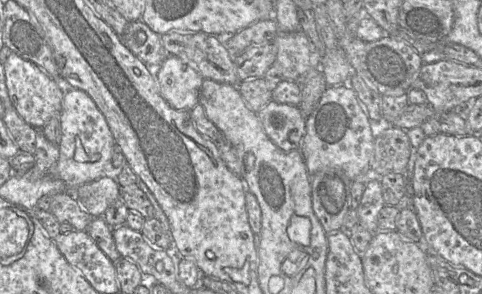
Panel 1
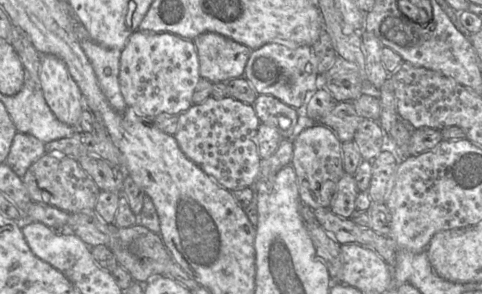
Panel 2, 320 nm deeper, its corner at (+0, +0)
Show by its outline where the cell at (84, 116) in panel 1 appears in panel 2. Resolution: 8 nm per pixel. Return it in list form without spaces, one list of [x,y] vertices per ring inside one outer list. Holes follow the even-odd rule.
[[[42,55],[39,81],[44,99],[56,118],[69,126],[78,127],[84,96],[66,64],[54,55]]]

